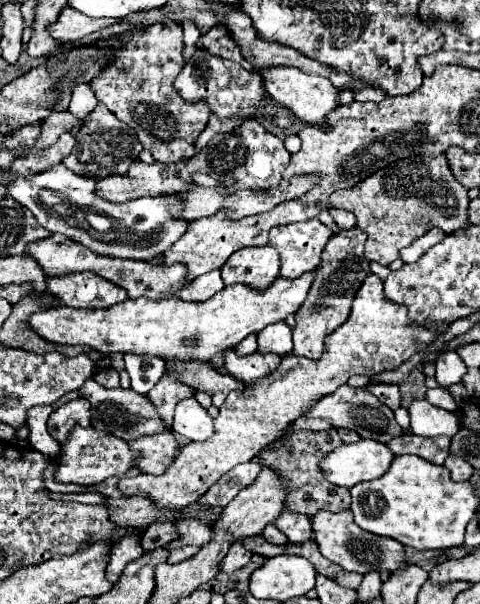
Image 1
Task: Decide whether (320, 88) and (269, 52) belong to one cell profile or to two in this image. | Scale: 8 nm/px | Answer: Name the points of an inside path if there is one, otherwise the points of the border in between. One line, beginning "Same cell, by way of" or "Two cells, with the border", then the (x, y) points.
Two cells, with the border (254, 69), (273, 67), (294, 67), (303, 71), (303, 73), (308, 73), (309, 75), (330, 78)

